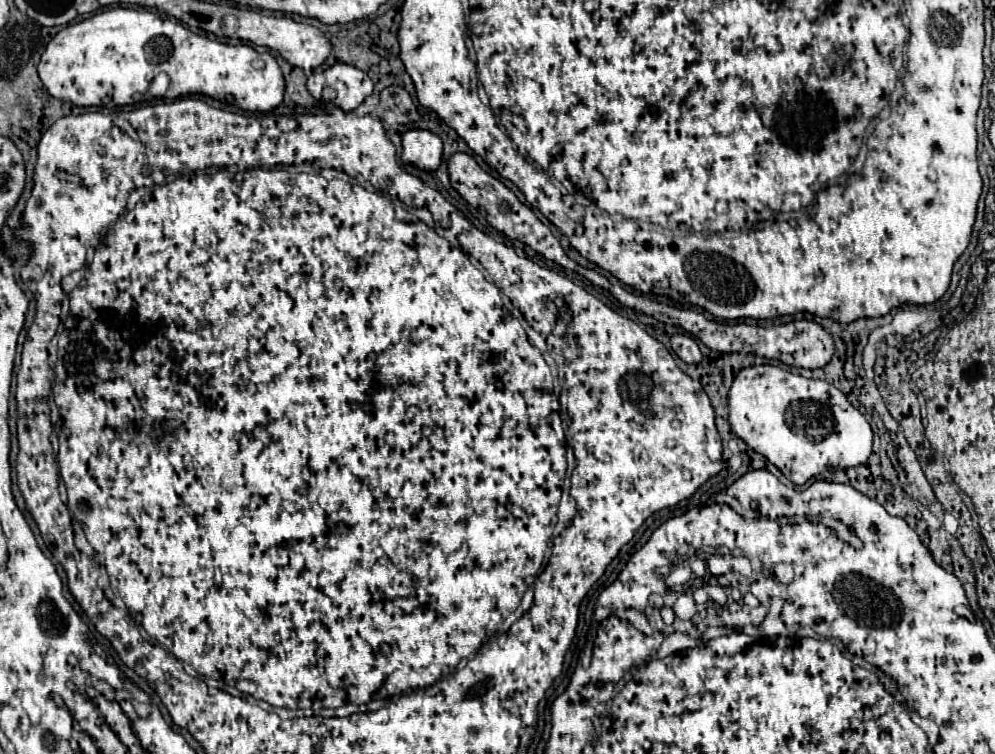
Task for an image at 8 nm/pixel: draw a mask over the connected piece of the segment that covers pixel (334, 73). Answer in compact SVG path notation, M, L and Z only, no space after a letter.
M334 63L322 73L313 73L308 77L306 87L314 99L320 99L324 87L332 87L336 91L334 105L344 111L356 109L372 93L370 77L358 67L346 63Z

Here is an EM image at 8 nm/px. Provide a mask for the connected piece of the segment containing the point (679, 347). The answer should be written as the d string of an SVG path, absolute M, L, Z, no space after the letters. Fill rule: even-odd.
M676 333L676 335L672 335L670 345L672 345L672 351L674 351L682 361L686 361L686 363L700 363L700 361L702 361L702 353L700 353L698 343L696 343L694 337Z

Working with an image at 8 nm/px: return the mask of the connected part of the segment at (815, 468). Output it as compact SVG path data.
M754 365L742 369L728 391L730 401L730 425L732 431L756 453L764 455L770 463L774 463L794 485L804 485L810 477L816 477L824 471L848 469L862 465L872 453L872 427L866 417L846 399L842 391L834 385L808 379L802 375L794 375L774 365Z

